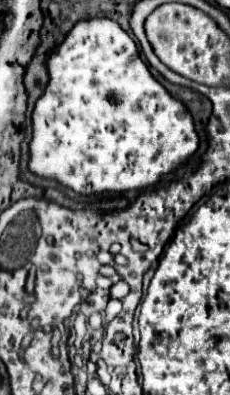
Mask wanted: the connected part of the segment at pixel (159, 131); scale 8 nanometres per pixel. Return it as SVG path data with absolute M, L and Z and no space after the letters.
M94 18L78 22L46 64L50 82L32 112L34 132L28 166L34 174L54 178L80 194L140 190L178 170L198 150L198 134L190 112L156 82L140 58L136 42L114 20Z

